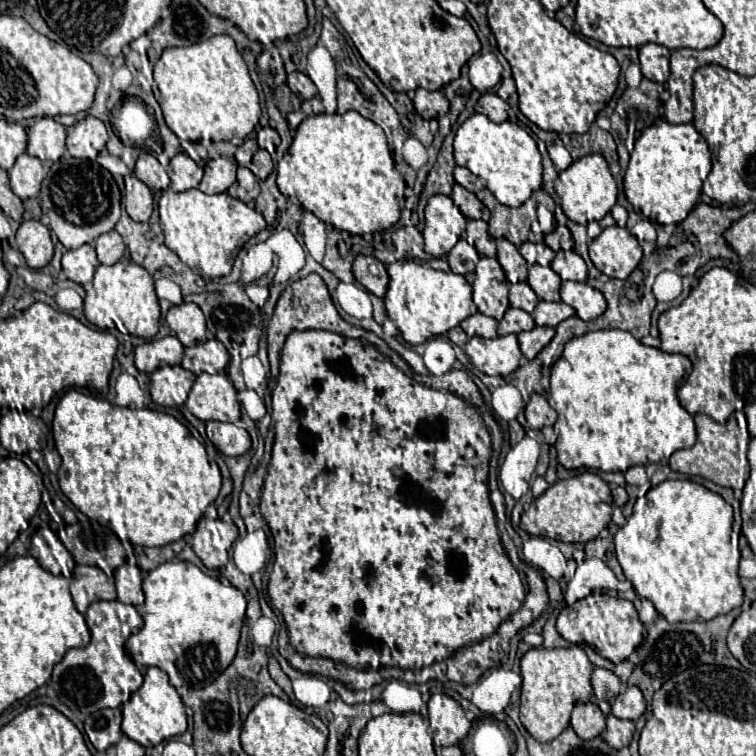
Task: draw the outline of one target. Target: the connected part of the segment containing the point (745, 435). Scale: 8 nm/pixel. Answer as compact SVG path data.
M735 411L723 424L711 420L705 414L695 414L695 426L697 426L695 446L689 450L677 450L669 458L671 470L681 474L703 476L713 480L719 486L743 489L749 474L747 450L751 439L744 412Z

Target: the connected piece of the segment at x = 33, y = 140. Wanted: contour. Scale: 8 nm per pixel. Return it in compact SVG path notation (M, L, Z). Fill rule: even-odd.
M45 116L27 128L27 154L57 162L65 152L65 126Z

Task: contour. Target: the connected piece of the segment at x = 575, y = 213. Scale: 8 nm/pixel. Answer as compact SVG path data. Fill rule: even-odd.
M589 154L575 160L567 170L559 174L555 182L555 190L557 190L557 196L561 198L561 208L565 216L579 224L601 220L617 202L617 184L601 154Z

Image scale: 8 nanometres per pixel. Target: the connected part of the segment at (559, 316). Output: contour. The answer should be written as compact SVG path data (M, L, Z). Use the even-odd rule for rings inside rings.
M541 300L531 316L533 316L537 326L553 326L555 328L559 322L567 320L573 314L575 314L575 310L565 302L545 302L545 300Z

